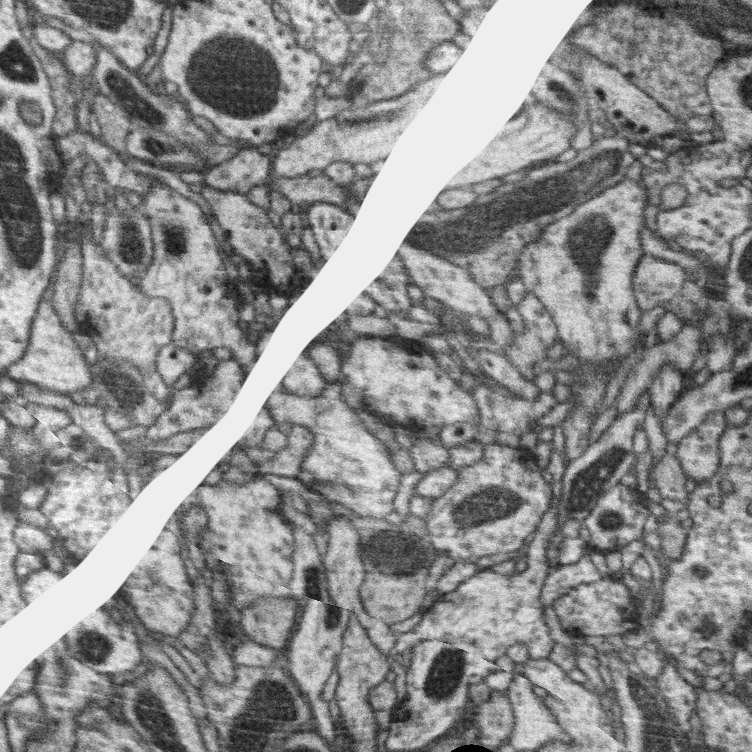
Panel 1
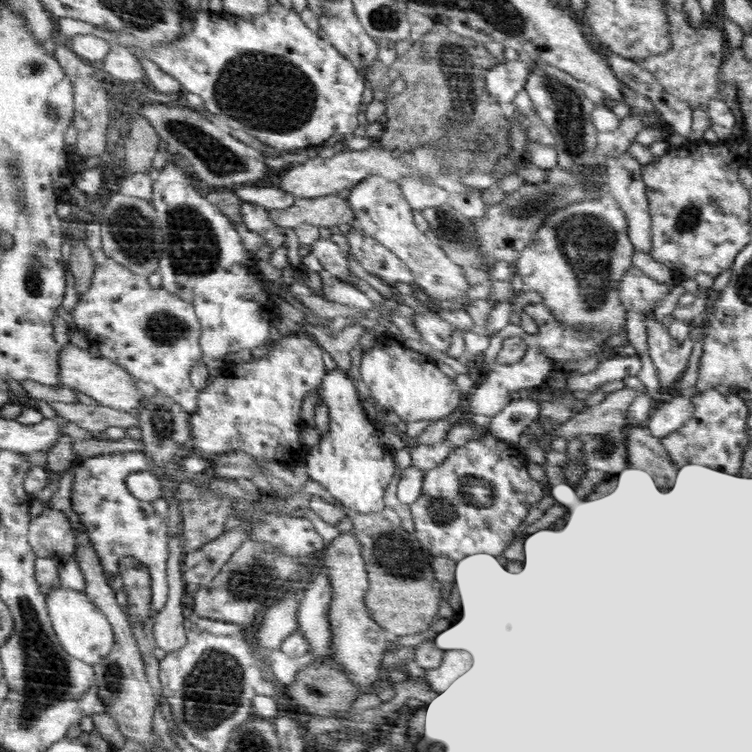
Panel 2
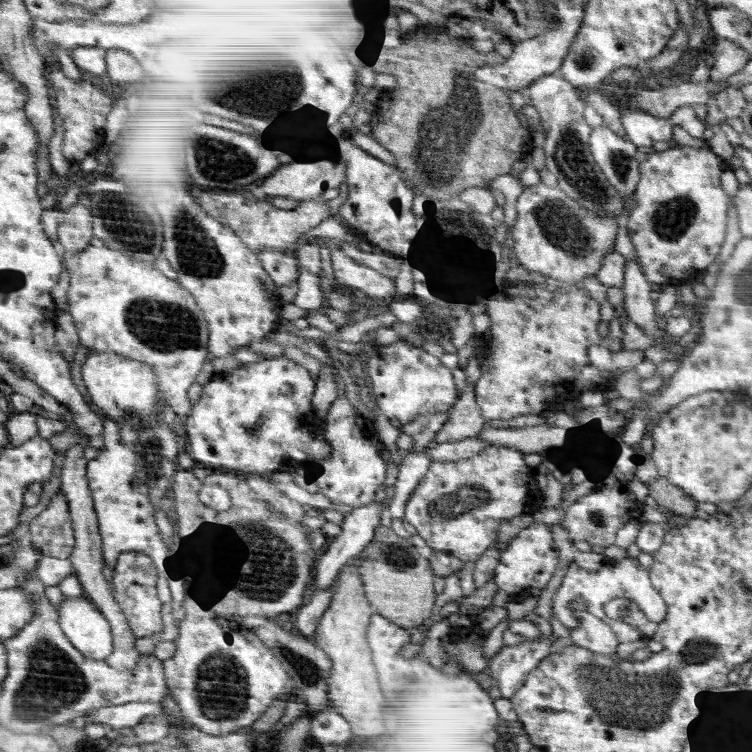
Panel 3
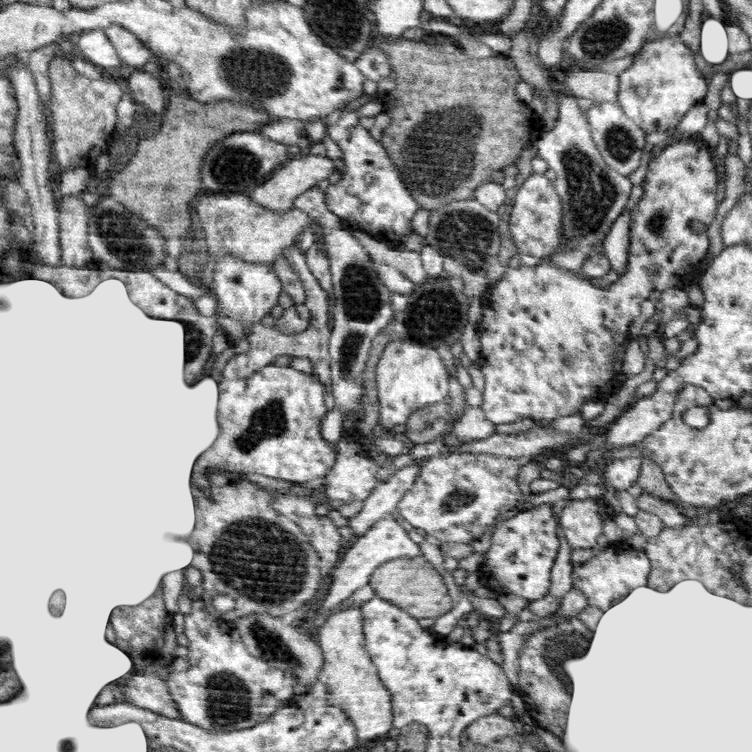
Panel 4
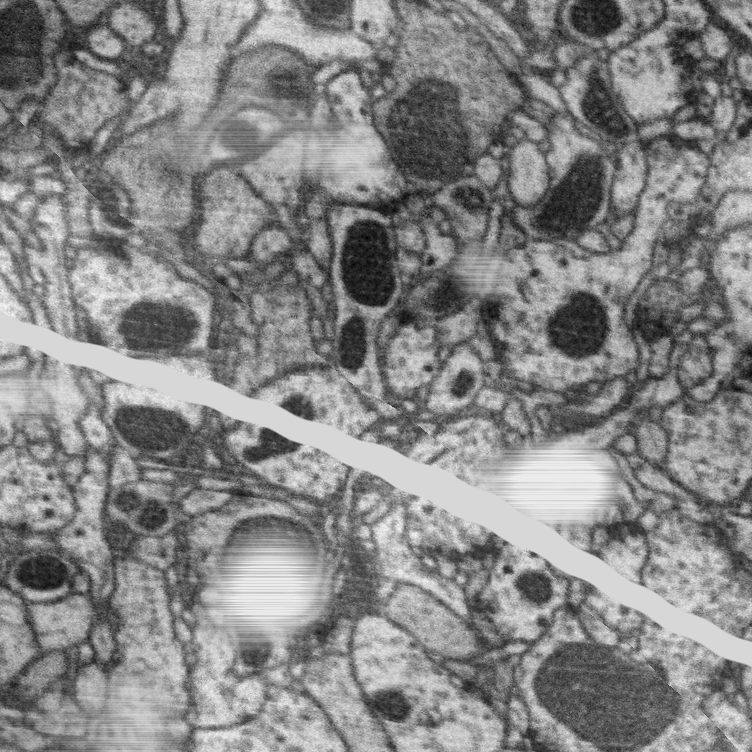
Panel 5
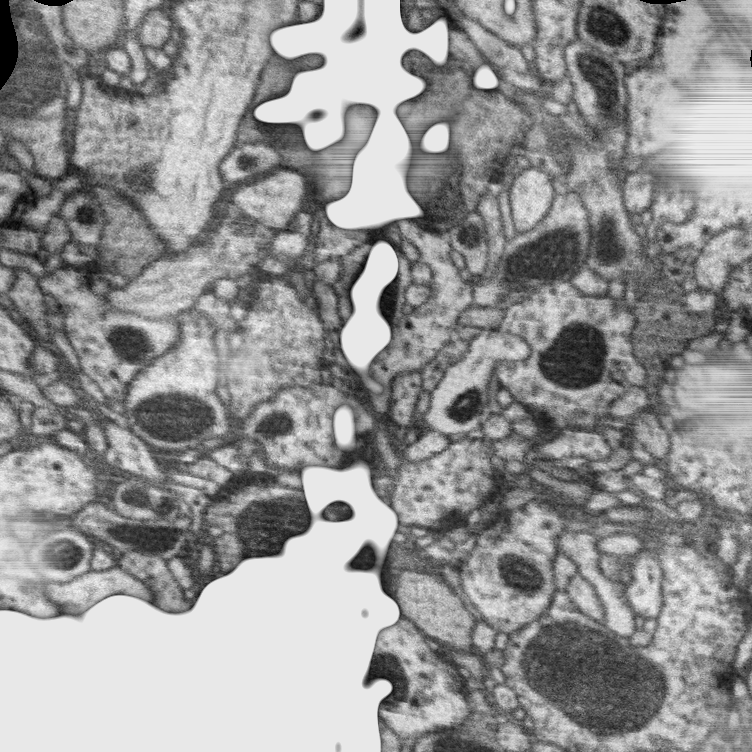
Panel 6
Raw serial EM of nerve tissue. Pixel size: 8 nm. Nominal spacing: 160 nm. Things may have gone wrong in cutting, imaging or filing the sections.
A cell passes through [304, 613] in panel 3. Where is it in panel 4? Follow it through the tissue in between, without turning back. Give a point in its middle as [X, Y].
[386, 541]

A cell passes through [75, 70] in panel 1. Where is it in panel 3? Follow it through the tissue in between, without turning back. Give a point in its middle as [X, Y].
[123, 68]

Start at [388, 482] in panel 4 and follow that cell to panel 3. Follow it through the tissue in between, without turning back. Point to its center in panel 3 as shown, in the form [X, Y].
[358, 529]

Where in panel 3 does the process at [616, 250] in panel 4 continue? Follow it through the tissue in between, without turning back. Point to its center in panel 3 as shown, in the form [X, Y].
[640, 309]

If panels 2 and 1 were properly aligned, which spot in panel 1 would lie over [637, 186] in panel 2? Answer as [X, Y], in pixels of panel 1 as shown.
[635, 180]

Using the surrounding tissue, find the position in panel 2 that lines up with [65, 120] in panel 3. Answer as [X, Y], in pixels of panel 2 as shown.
[74, 116]

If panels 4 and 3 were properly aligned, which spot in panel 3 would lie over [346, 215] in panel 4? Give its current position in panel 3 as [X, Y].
[343, 219]

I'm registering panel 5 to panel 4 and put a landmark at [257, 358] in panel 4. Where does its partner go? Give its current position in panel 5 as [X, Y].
[276, 348]

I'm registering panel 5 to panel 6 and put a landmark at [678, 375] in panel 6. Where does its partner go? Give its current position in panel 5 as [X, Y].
[677, 353]

